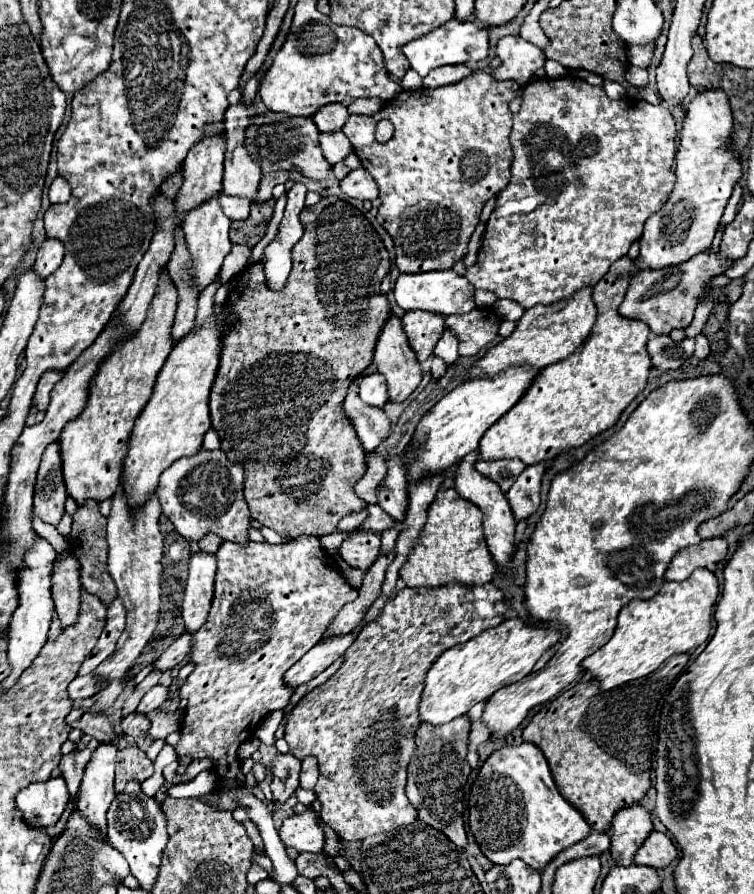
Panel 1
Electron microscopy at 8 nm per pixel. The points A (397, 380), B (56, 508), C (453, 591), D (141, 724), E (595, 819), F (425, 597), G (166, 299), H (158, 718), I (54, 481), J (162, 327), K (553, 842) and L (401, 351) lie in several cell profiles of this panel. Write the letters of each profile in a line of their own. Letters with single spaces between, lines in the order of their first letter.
A L
B I
C F
D
E
G J
H
K

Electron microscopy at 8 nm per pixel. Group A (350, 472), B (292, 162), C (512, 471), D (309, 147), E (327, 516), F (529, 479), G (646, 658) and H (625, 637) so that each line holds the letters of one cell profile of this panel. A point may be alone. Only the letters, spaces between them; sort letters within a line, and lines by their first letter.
A E
B D
C
F
G H

